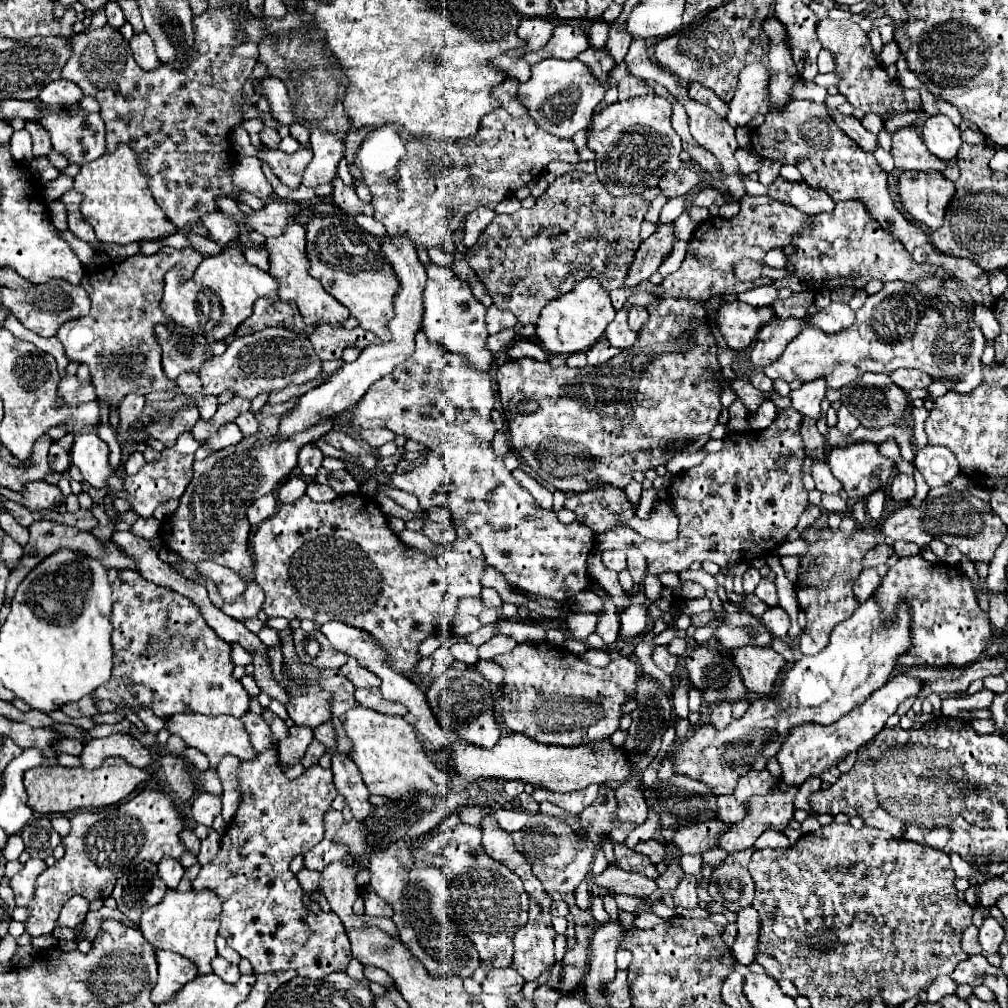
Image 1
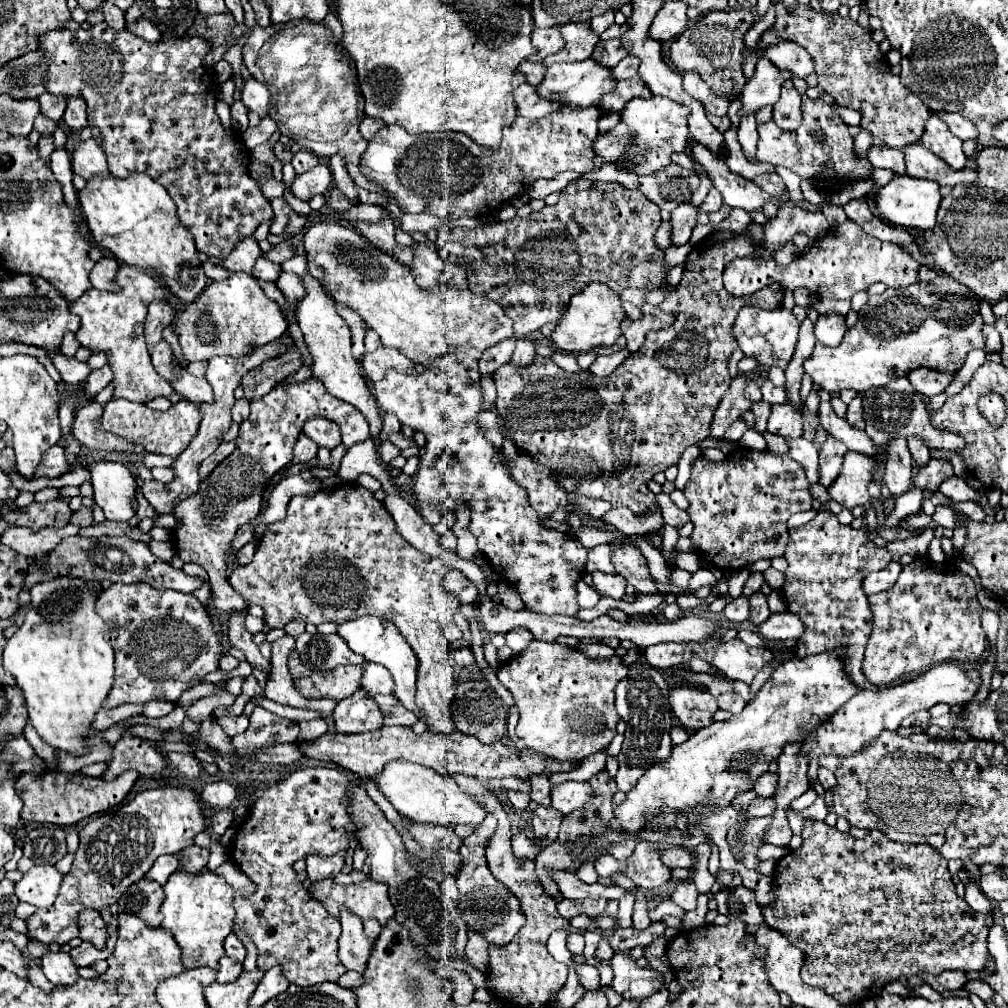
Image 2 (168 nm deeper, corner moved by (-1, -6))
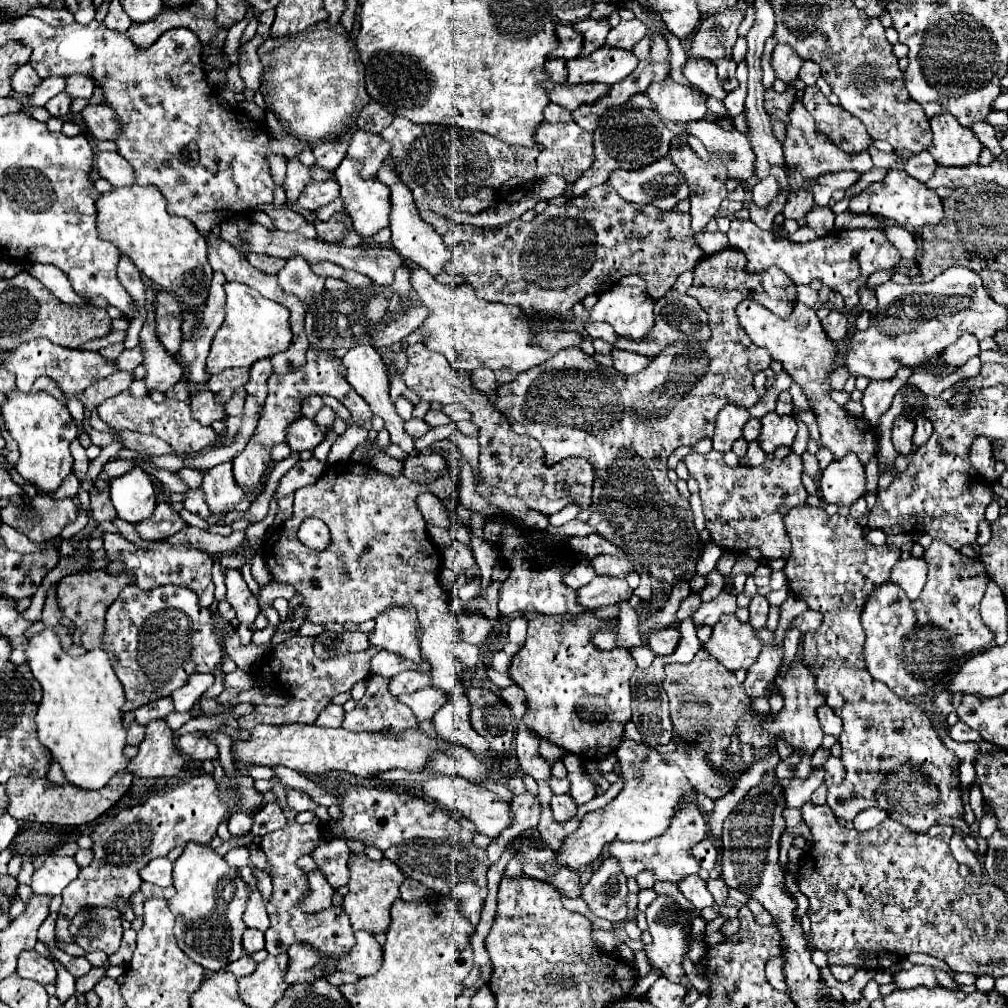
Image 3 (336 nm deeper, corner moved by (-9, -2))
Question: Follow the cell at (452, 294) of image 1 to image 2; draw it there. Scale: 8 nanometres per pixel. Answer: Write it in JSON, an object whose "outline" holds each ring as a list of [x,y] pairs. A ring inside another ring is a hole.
{"outline":[[[415,244],[413,246],[415,258],[411,264],[411,272],[415,276],[415,282],[419,284],[419,288],[429,290],[429,288],[437,288],[441,282],[441,274],[443,274],[443,260],[439,256],[439,248],[435,244]]]}

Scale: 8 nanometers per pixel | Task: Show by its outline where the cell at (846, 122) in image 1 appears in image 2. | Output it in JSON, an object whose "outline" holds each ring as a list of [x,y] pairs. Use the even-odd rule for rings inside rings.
{"outline":[[[871,146],[867,158],[875,168],[889,168],[889,170],[895,170],[897,174],[905,174],[905,162],[903,162],[901,150],[887,148],[887,146],[885,148]]]}

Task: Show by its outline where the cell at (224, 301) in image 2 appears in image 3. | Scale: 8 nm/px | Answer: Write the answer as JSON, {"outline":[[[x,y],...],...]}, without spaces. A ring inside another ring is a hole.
{"outline":[[[227,282],[227,314],[223,326],[217,330],[207,356],[207,374],[221,374],[233,366],[253,366],[257,360],[271,358],[275,352],[285,352],[293,344],[289,328],[289,312],[281,304],[263,298],[259,292],[241,282]]]}

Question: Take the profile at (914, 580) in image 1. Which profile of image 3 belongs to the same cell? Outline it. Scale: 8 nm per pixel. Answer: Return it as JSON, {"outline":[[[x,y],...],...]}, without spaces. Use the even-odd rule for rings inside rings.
{"outline":[[[933,540],[923,558],[929,564],[929,574],[917,600],[909,600],[895,582],[887,582],[885,590],[881,588],[877,596],[867,598],[861,616],[867,636],[867,670],[899,698],[913,698],[933,690],[933,684],[945,682],[963,658],[987,650],[995,638],[979,616],[979,602],[989,582],[981,560],[971,560],[941,540]]]}

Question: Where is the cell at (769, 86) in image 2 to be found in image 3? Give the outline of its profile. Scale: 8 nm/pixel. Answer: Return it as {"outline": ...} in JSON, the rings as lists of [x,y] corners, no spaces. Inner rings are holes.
{"outline":[[[777,44],[773,54],[771,54],[771,66],[775,70],[775,76],[789,82],[795,80],[799,74],[803,60],[799,58],[799,54],[793,48],[787,48],[785,44]]]}

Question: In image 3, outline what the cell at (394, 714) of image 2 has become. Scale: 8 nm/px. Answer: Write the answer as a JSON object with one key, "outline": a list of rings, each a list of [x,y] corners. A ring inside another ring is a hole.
{"outline":[[[423,688],[411,694],[399,696],[399,702],[407,704],[413,710],[415,718],[421,722],[421,720],[431,720],[433,714],[447,702],[447,698],[437,688]]]}

